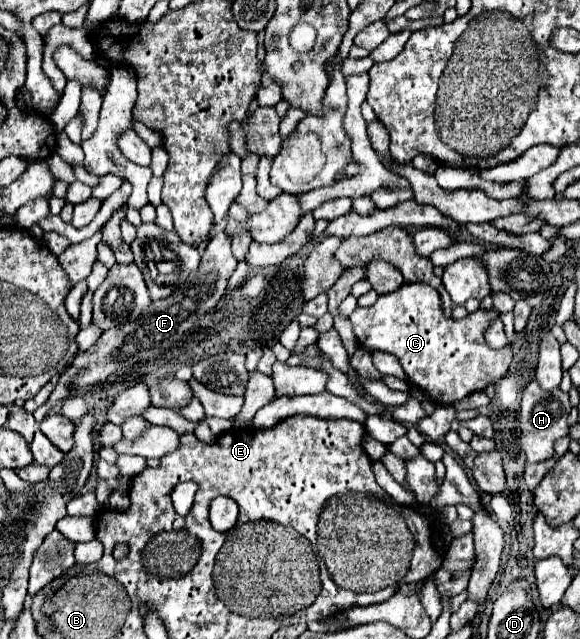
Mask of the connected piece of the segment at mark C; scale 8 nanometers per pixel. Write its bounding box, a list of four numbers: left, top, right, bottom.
[349,283,513,405]

